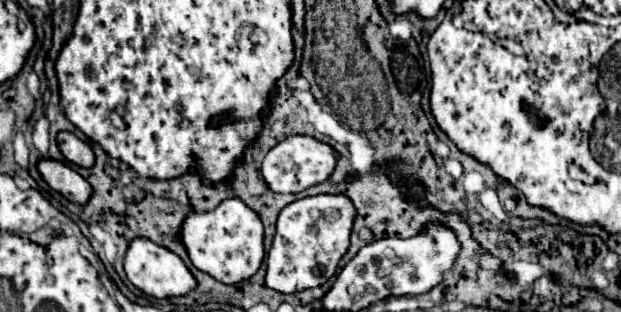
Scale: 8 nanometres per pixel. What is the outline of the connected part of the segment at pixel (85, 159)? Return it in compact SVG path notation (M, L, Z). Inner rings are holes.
M58 132L56 140L58 140L58 148L66 160L70 160L72 164L82 166L82 168L94 166L92 148L86 142L82 142L78 136L74 136L72 132Z

